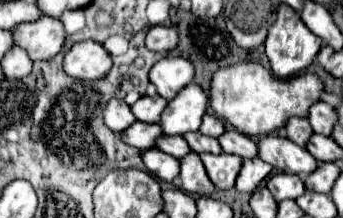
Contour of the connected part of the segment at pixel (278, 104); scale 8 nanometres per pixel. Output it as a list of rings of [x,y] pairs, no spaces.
[[[243,62],[213,74],[213,82],[209,86],[209,106],[217,118],[221,116],[235,130],[247,136],[265,136],[285,126],[285,122],[293,116],[305,118],[307,108],[319,100],[321,90],[323,82],[317,74],[299,74],[279,80],[259,62]]]

